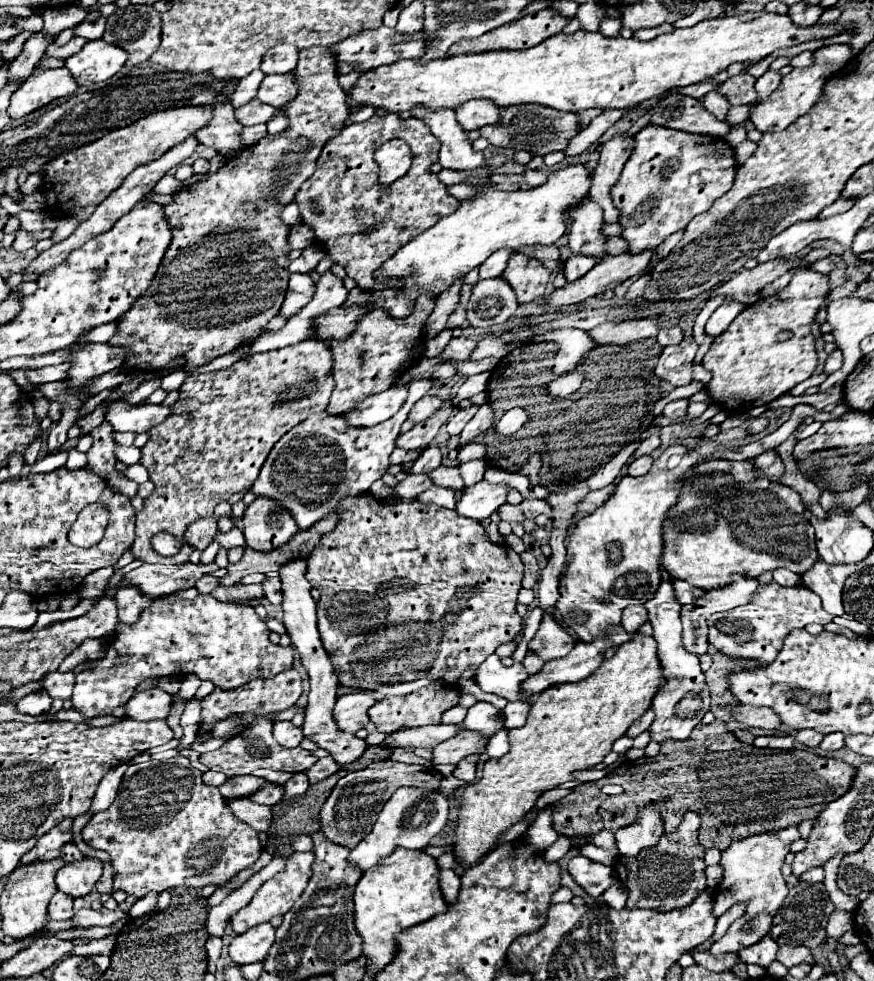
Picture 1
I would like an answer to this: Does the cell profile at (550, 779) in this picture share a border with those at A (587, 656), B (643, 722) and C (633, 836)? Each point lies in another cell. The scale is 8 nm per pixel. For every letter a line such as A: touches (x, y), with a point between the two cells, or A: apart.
A: touches (569, 681)
B: touches (635, 720)
C: apart

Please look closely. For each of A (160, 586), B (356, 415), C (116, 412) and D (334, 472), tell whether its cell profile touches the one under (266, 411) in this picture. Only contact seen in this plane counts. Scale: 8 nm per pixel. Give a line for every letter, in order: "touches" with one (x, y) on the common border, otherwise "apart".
A: touches (166, 563)
B: apart
C: touches (162, 421)
D: touches (277, 441)

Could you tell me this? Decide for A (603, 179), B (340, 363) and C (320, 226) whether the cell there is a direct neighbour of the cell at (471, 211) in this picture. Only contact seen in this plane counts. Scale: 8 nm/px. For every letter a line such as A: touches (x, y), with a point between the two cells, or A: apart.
A: touches (591, 184)
B: touches (401, 316)
C: touches (401, 248)

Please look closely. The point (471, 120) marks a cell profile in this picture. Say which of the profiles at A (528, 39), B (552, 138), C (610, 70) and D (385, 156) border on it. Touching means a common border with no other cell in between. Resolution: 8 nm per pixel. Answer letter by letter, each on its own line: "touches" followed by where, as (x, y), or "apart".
A: apart
B: touches (495, 122)
C: touches (481, 98)
D: apart

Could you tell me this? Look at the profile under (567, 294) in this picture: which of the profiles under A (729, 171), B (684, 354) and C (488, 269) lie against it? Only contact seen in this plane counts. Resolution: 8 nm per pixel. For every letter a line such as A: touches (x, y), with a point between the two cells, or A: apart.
A: touches (640, 251)
B: apart
C: apart

